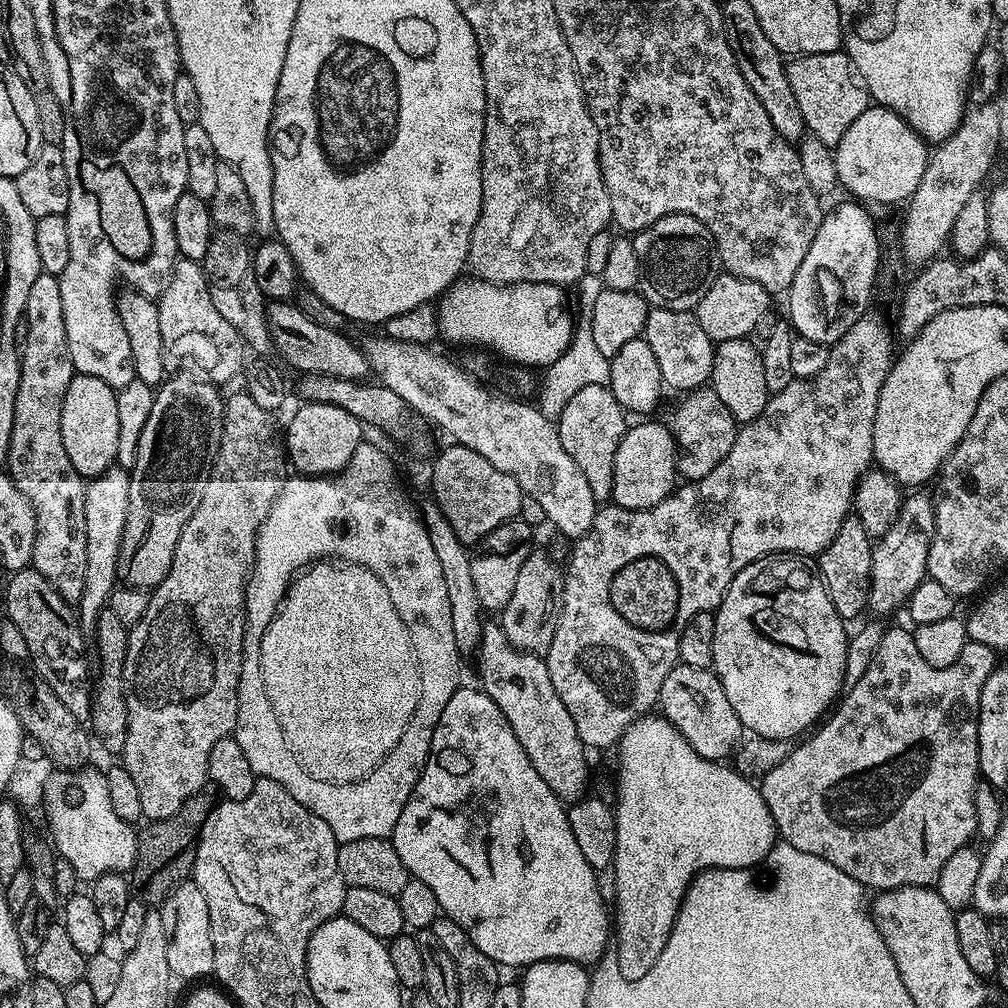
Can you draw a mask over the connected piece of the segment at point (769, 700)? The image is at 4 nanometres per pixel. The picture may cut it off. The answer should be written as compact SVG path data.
M784 554L779 558L769 559L767 562L748 564L734 578L734 582L730 582L719 608L714 613L716 621L714 622L714 658L711 669L722 682L722 690L726 690L726 699L730 702L730 706L734 706L734 714L738 714L745 729L753 737L761 736L766 739L782 739L789 742L803 737L809 729L819 725L825 719L826 713L837 703L842 692L842 678L846 670L850 632L849 629L844 629L847 628L846 621L838 614L838 610L834 610L834 602L830 602L830 594L824 589L824 581L813 569L811 572L804 564L807 563L803 559L792 554Z

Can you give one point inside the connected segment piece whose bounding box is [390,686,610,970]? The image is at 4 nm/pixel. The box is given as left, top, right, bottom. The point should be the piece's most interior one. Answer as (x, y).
(481, 829)

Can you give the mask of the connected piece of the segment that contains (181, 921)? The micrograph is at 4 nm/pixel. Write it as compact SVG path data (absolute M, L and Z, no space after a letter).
M185 882L179 884L175 890L171 892L168 897L165 898L163 904L159 905L158 908L160 917L162 918L162 926L166 926L166 938L168 939L168 945L166 946L166 958L170 962L170 970L172 971L173 977L177 981L179 980L196 980L192 982L200 982L203 976L211 977L214 973L214 942L212 941L212 935L210 934L210 910L206 907L206 898L202 895L202 890L198 887L195 882Z

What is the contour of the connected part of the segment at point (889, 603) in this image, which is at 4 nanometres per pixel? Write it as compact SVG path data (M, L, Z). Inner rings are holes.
M916 490L913 496L905 495L902 507L895 524L890 526L886 534L882 534L875 541L872 549L872 565L870 566L870 594L868 595L867 611L873 612L873 617L884 618L891 612L896 612L907 605L910 594L928 576L928 555L930 554L930 542L934 538L934 510L936 509L933 497L924 493L924 490Z

